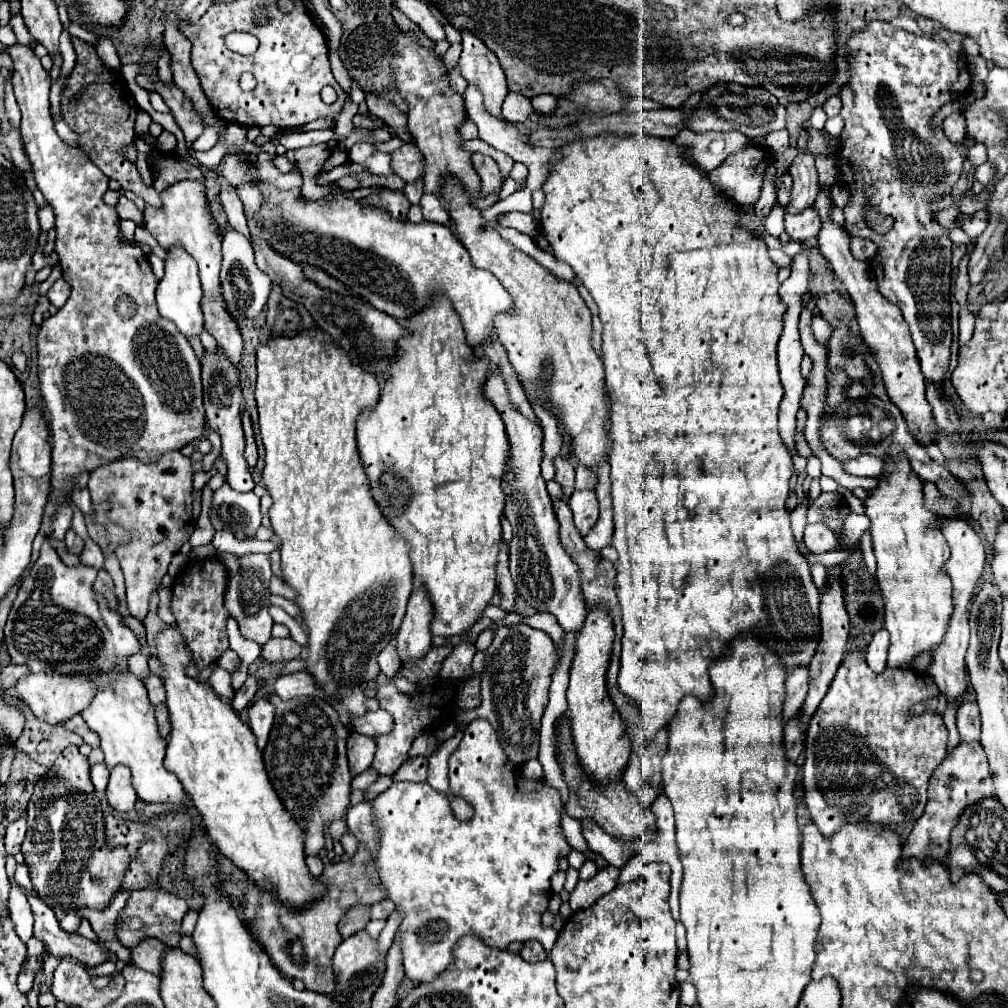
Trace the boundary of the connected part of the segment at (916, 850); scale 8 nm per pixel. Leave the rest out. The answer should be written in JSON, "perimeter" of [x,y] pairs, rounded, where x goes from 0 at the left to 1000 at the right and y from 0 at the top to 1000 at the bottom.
{"perimeter":[[[951,736],[951,740],[938,748],[936,756],[928,762],[928,768],[922,774],[922,794],[918,806],[908,815],[908,821],[896,839],[896,849],[924,849],[936,855],[941,845],[941,827],[947,821],[951,808],[955,806],[955,802],[967,798],[977,790],[985,790],[985,776],[975,740],[971,736]]]}

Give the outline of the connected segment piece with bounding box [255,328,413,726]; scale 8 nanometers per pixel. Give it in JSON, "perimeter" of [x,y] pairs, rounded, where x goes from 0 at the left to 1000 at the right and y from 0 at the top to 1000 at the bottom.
{"perimeter":[[[305,325],[305,327],[301,327],[299,331],[295,331],[295,333],[291,333],[291,335],[285,335],[285,333],[279,333],[279,331],[277,331],[277,333],[267,333],[267,337],[265,337],[263,341],[257,341],[257,343],[255,343],[255,385],[253,385],[253,397],[255,397],[255,405],[257,405],[259,435],[261,435],[261,440],[263,440],[263,446],[265,446],[265,450],[263,450],[263,464],[261,464],[261,478],[263,478],[263,484],[267,486],[267,490],[269,490],[269,494],[271,494],[271,502],[269,502],[269,506],[267,506],[267,514],[269,514],[269,522],[271,522],[273,530],[275,530],[275,532],[279,534],[279,538],[281,538],[281,540],[279,540],[279,563],[281,563],[281,573],[283,573],[283,577],[285,577],[289,583],[295,585],[295,599],[299,601],[299,605],[301,605],[301,617],[303,617],[305,623],[307,623],[305,665],[311,669],[311,673],[314,675],[314,679],[316,679],[320,685],[324,685],[324,687],[328,687],[328,688],[332,688],[332,690],[338,690],[336,696],[332,696],[330,700],[332,700],[332,704],[336,706],[336,712],[338,712],[338,716],[340,716],[342,720],[346,720],[346,714],[348,714],[350,710],[360,710],[360,708],[364,706],[360,685],[364,683],[364,677],[366,677],[366,675],[372,675],[374,669],[376,669],[374,649],[384,641],[384,619],[386,619],[386,635],[388,635],[388,631],[390,631],[390,629],[396,625],[396,621],[398,621],[398,615],[400,615],[400,609],[402,609],[402,601],[404,601],[404,595],[406,595],[408,585],[410,585],[408,554],[406,554],[406,546],[408,546],[408,544],[404,542],[404,538],[400,538],[400,534],[396,534],[396,530],[392,530],[392,524],[386,522],[386,518],[380,514],[380,508],[376,506],[376,502],[372,502],[372,496],[368,494],[368,482],[366,482],[366,478],[364,478],[364,470],[362,470],[362,466],[360,466],[360,458],[358,458],[356,446],[354,446],[354,435],[352,435],[352,419],[354,419],[354,413],[358,411],[360,405],[368,405],[368,403],[372,401],[372,395],[376,395],[376,377],[374,377],[374,373],[368,371],[368,369],[364,369],[364,367],[360,367],[358,363],[352,363],[352,361],[348,359],[348,355],[344,355],[344,349],[342,349],[342,347],[336,347],[335,340],[325,331],[322,331],[318,325]]]}

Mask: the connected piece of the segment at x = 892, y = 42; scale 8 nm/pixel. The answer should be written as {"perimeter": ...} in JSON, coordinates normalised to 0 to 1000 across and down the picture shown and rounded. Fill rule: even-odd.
{"perimeter":[[[864,22],[858,30],[850,32],[842,40],[844,48],[844,81],[834,91],[836,109],[834,117],[838,127],[832,135],[830,163],[834,179],[842,185],[842,200],[838,202],[838,228],[842,234],[856,234],[870,242],[870,252],[864,258],[864,270],[870,278],[872,290],[882,300],[892,304],[898,319],[904,325],[908,345],[912,349],[914,367],[918,375],[932,387],[932,395],[939,405],[941,415],[951,415],[953,411],[947,405],[943,393],[938,391],[936,379],[941,365],[943,353],[943,250],[945,240],[939,226],[928,218],[926,202],[936,194],[945,190],[947,181],[955,171],[955,161],[959,159],[959,149],[939,139],[934,125],[926,125],[926,115],[939,103],[949,99],[953,93],[963,89],[963,73],[959,60],[953,52],[947,52],[936,40],[926,40],[910,34],[902,34],[896,28],[890,28],[882,22]],[[864,198],[874,206],[876,212],[886,214],[886,226],[872,234],[860,222],[856,214],[856,202]]]}

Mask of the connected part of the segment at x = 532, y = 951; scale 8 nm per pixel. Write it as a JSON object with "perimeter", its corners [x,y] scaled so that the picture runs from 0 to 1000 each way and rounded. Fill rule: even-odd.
{"perimeter":[[[519,935],[515,948],[521,954],[537,954],[543,950],[543,944],[539,942],[539,938],[535,938],[535,935]]]}

